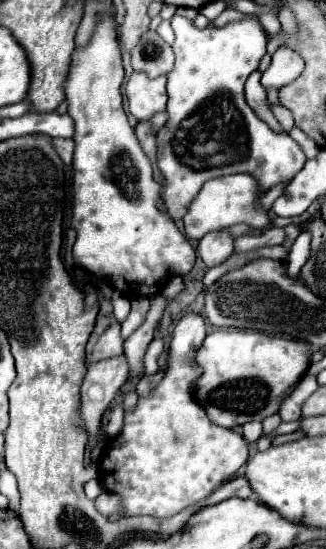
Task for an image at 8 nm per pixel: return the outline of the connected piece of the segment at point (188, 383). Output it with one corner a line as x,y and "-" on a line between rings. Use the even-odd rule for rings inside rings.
189,311
179,319
163,381
149,397
139,399
131,413
125,413
123,431
105,449
99,475
107,491
123,497
123,517
151,515
155,519
169,519
211,495
247,463
247,441
231,429
213,425
193,397
193,381
201,375
193,357
205,335
201,313

